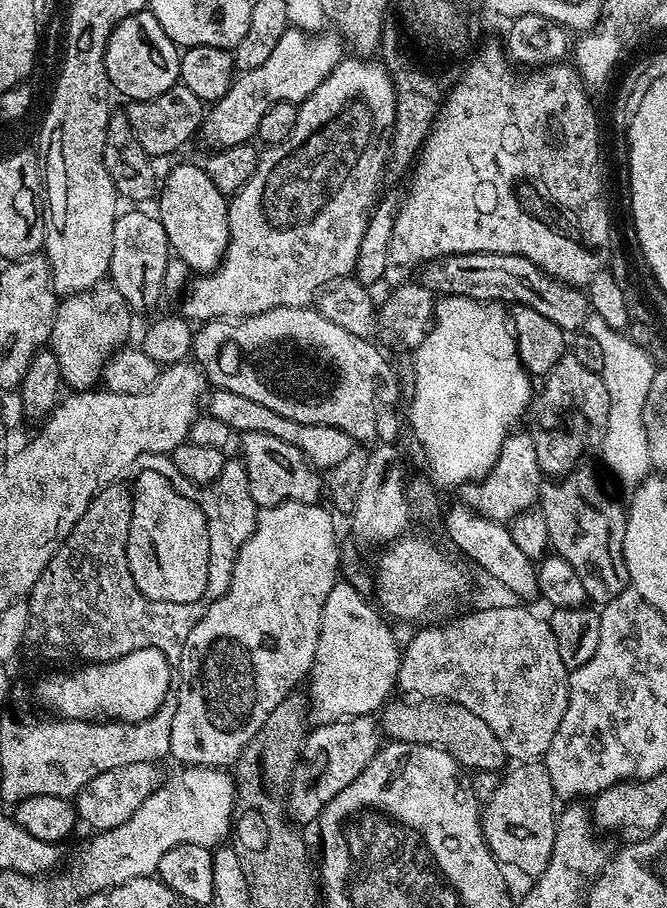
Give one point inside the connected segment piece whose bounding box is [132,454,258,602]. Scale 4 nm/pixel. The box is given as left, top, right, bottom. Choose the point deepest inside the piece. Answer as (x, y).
(232, 512)

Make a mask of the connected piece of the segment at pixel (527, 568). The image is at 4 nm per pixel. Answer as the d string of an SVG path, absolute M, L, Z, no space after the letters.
M457 502L449 512L447 509L443 524L453 546L462 555L469 556L478 567L484 568L484 576L492 576L498 582L502 582L508 593L513 597L521 596L516 597L521 601L532 602L528 600L535 601L539 597L537 565L530 558L526 558L526 554L522 554L521 548L514 543L514 538L510 538L510 527L507 523L479 516L467 504Z

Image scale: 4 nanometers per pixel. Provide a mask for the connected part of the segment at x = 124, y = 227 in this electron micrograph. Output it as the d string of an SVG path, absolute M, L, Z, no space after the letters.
M124 212L114 222L114 254L110 254L108 276L110 282L122 294L133 313L148 312L164 296L162 277L166 274L166 262L170 249L166 230L155 215L148 212Z

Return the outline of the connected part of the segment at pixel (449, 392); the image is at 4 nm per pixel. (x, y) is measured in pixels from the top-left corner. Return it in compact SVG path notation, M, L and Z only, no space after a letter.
M444 296L442 302L444 305L441 308L439 305L435 309L434 319L424 339L414 348L416 357L412 360L412 405L408 408L408 424L412 427L412 432L416 435L425 458L428 459L427 471L432 477L432 483L447 490L455 484L463 486L482 480L484 475L494 467L498 454L502 450L502 442L508 437L508 433L519 425L516 423L529 411L534 395L534 380L529 376L524 364L520 361L520 355L516 352L516 333L512 330L509 313L499 303L471 300L465 296Z

